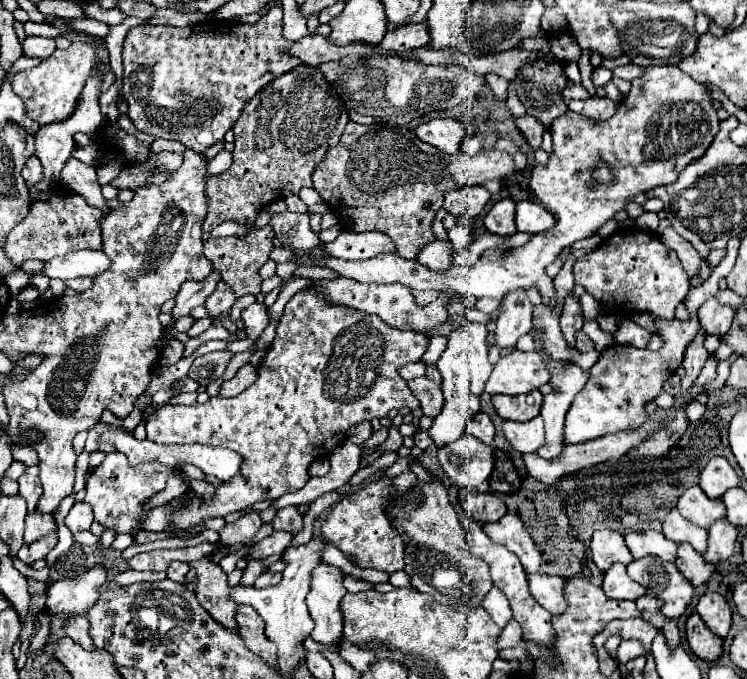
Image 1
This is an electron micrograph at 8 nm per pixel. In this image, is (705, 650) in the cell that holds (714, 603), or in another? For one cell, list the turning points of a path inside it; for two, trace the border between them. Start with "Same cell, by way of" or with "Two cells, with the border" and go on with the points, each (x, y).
Two cells, with the border (696, 612), (704, 621), (704, 624), (706, 624), (706, 626), (716, 636), (720, 636), (720, 638), (723, 639)

